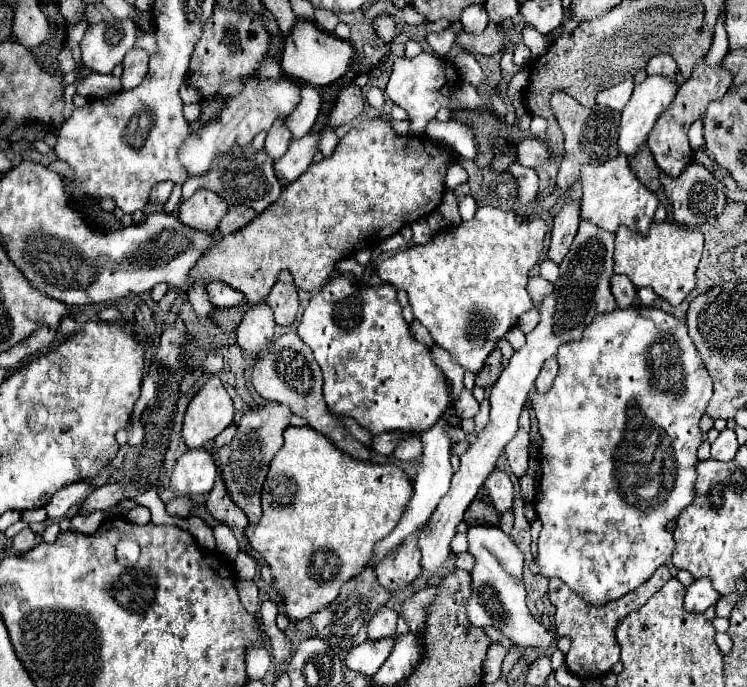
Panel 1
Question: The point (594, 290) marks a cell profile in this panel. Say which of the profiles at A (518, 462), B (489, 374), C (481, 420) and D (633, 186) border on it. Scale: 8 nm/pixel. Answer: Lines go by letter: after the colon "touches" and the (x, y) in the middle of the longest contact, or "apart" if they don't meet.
A: touches (516, 431)
B: touches (498, 377)
C: touches (489, 415)
D: touches (597, 226)

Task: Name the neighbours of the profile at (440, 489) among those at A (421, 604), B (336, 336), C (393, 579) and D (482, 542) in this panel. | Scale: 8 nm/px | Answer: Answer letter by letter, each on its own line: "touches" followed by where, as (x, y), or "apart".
A: apart
B: touches (431, 426)
C: touches (396, 549)
D: apart

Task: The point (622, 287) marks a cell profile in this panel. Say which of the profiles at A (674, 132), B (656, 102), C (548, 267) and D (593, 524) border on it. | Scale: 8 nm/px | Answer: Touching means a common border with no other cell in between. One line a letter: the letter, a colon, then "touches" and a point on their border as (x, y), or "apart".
A: apart
B: apart
C: apart
D: touches (627, 306)

